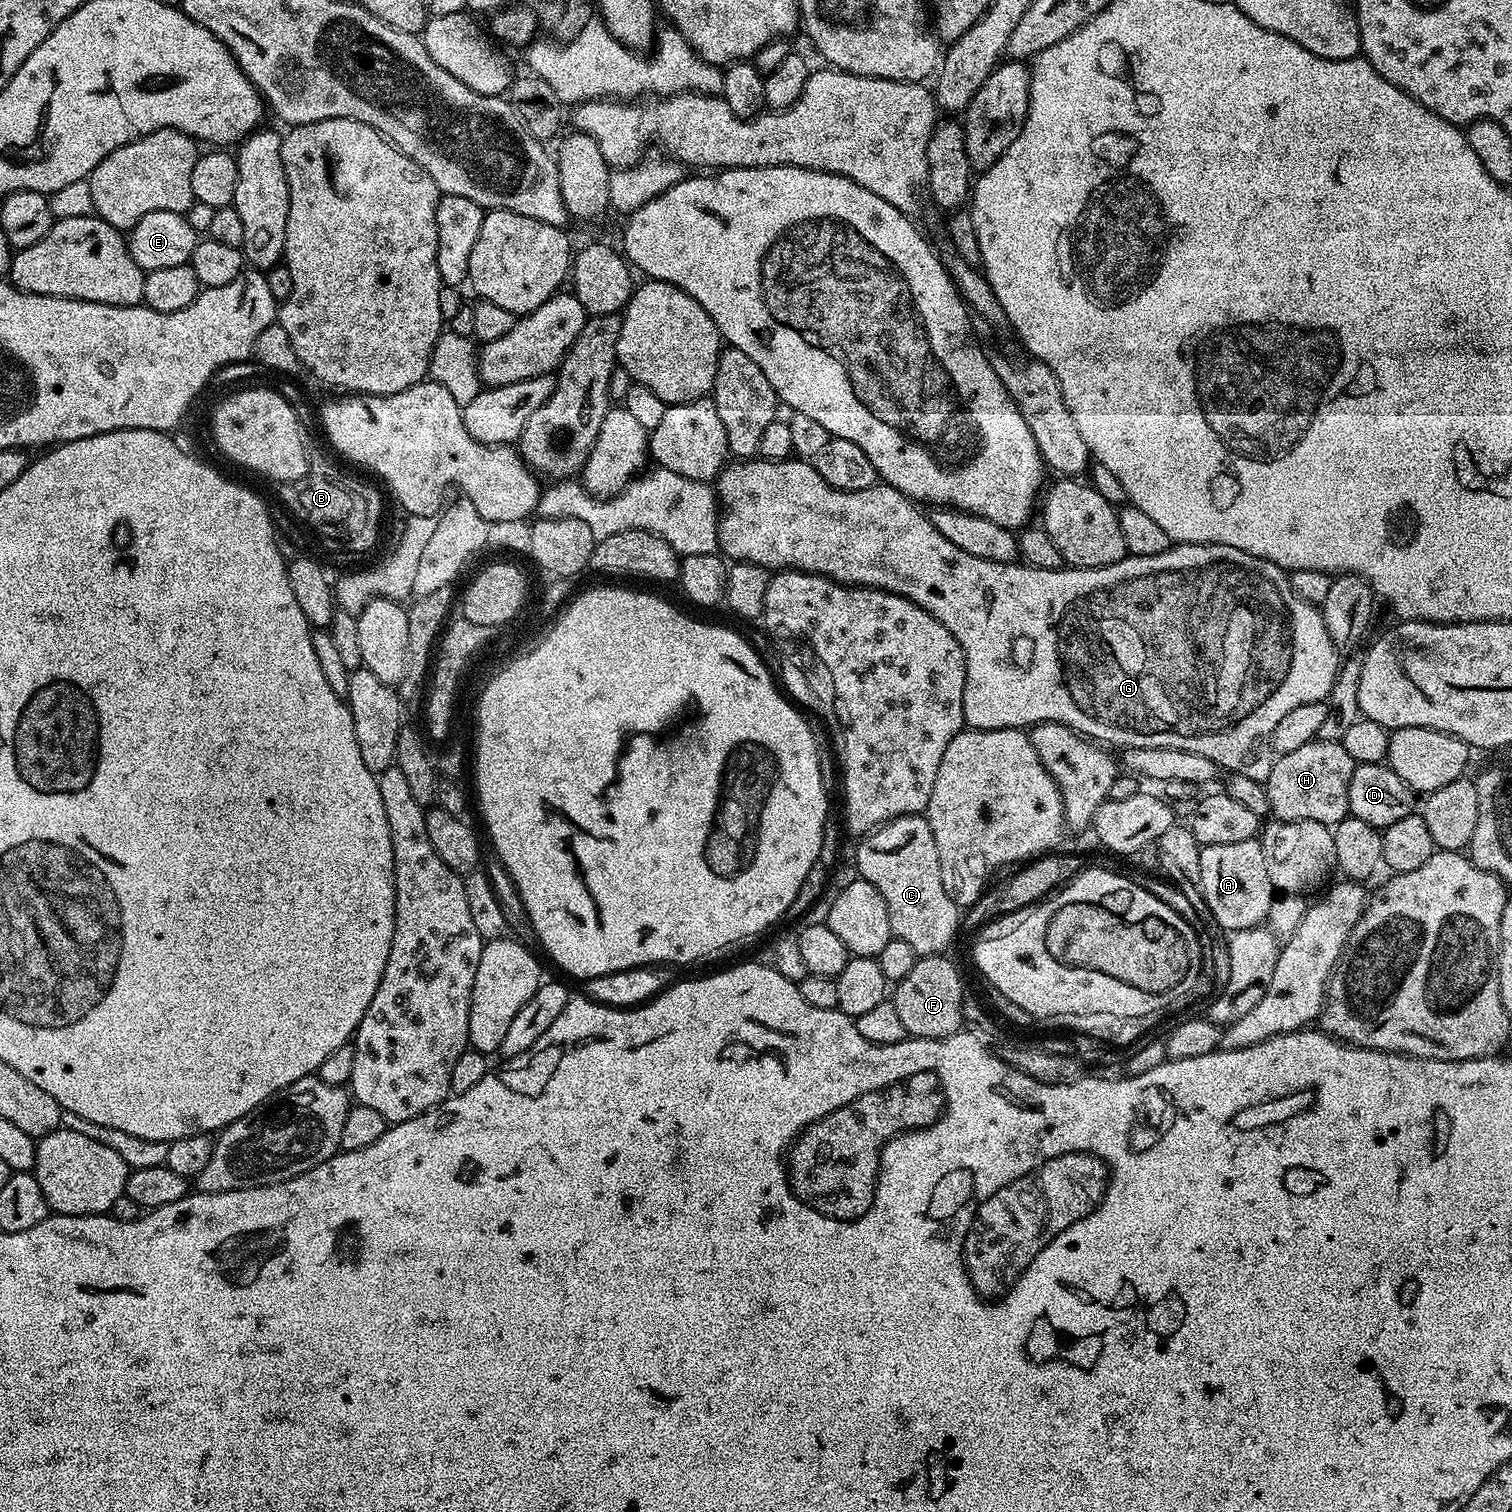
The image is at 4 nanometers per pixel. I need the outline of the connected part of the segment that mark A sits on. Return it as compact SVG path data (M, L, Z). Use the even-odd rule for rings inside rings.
M1259 839L1246 842L1230 842L1230 846L1201 847L1202 874L1198 888L1213 912L1221 928L1229 933L1240 932L1243 928L1263 925L1274 899L1274 889L1266 870L1266 858Z

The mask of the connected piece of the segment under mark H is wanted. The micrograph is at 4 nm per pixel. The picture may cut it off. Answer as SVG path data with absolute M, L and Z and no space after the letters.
M1319 738L1306 742L1306 746L1294 750L1291 754L1276 756L1266 781L1272 816L1277 821L1304 820L1335 826L1347 820L1350 806L1350 782L1356 763L1346 754L1340 742L1326 742Z

